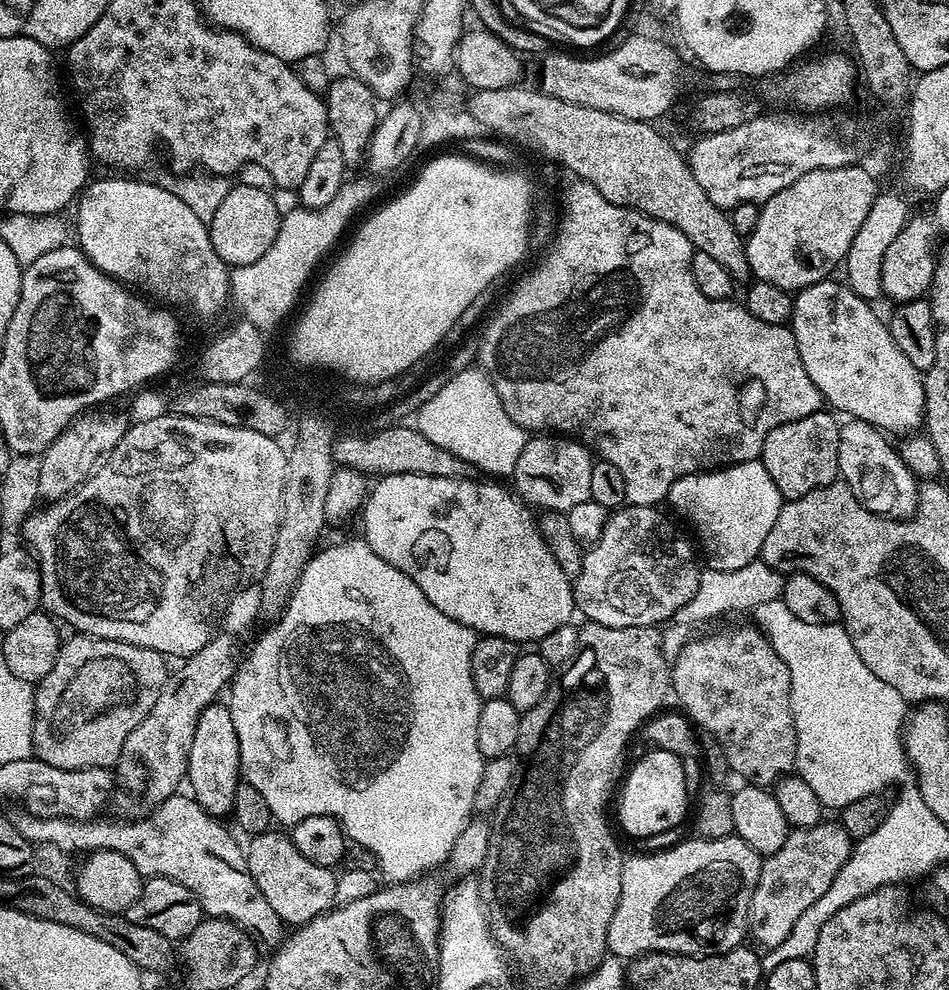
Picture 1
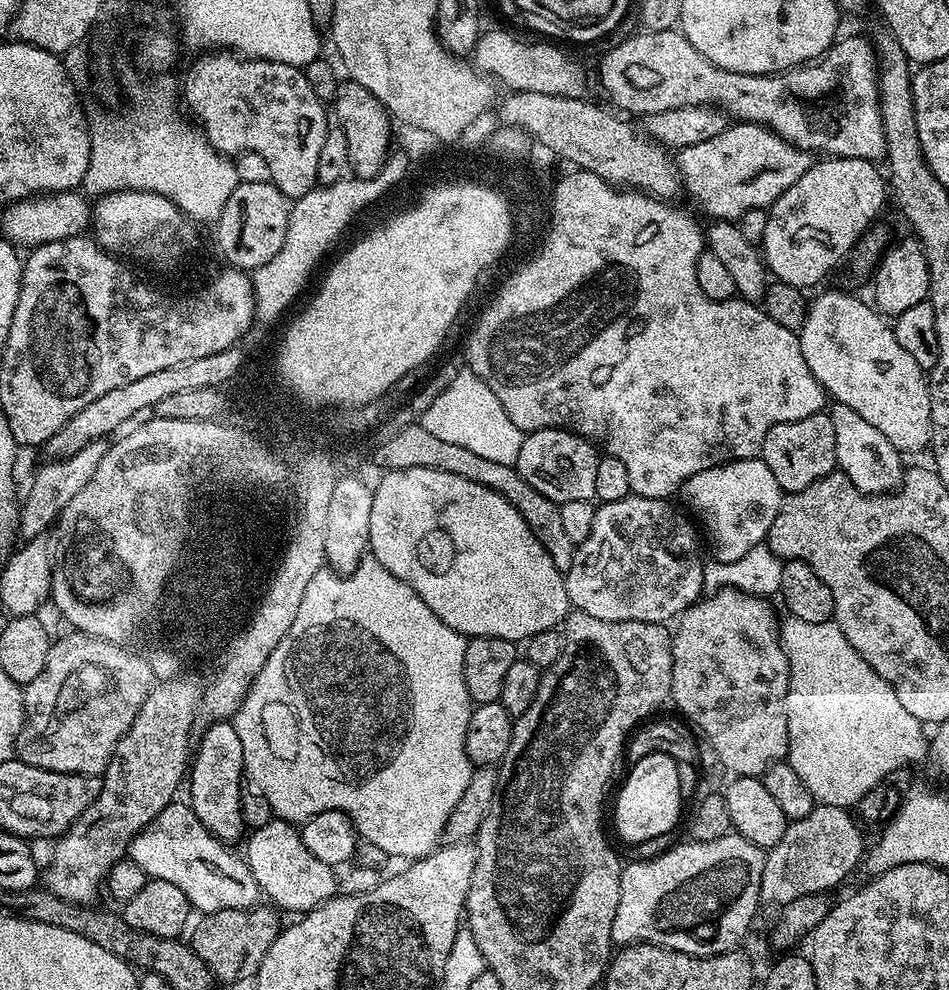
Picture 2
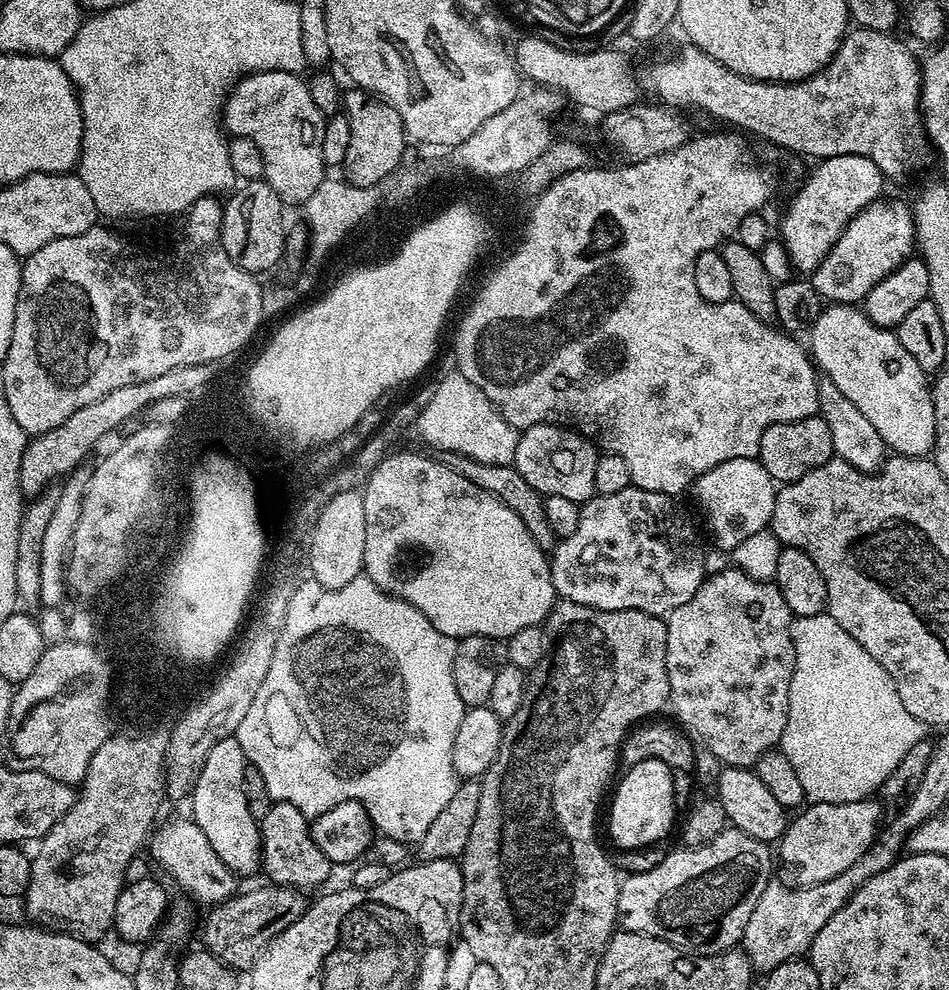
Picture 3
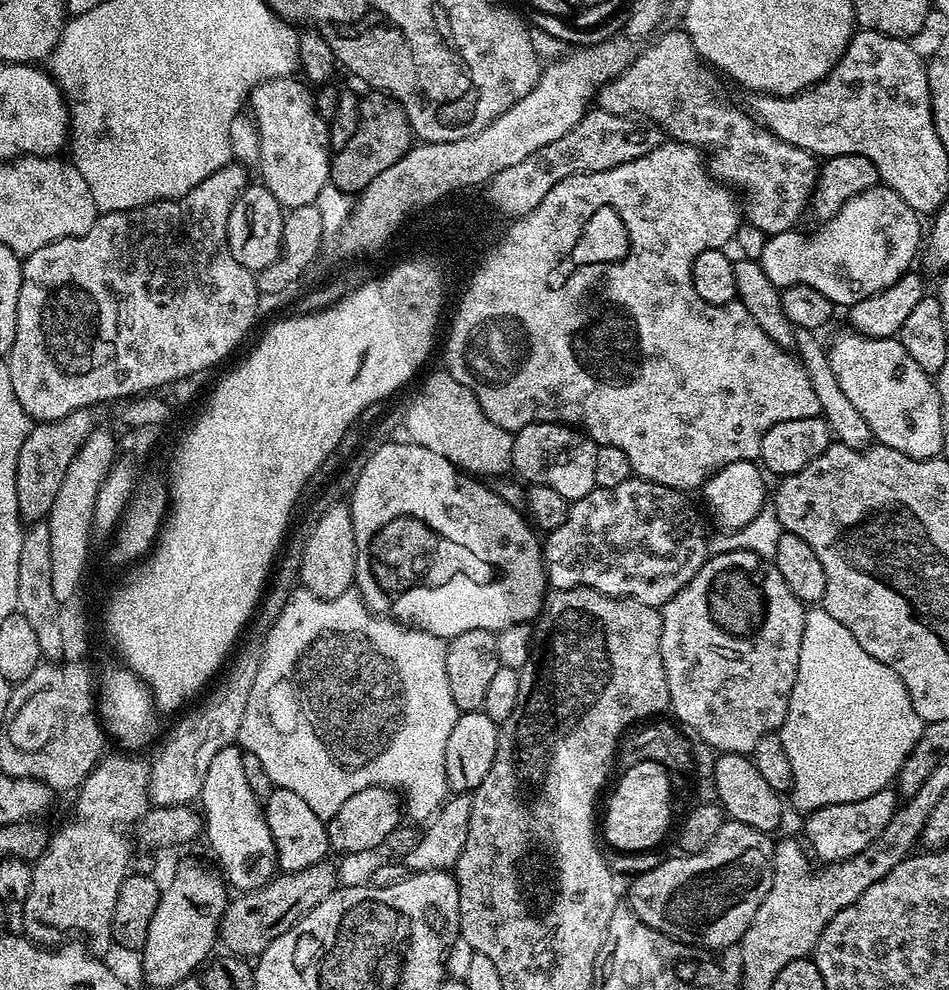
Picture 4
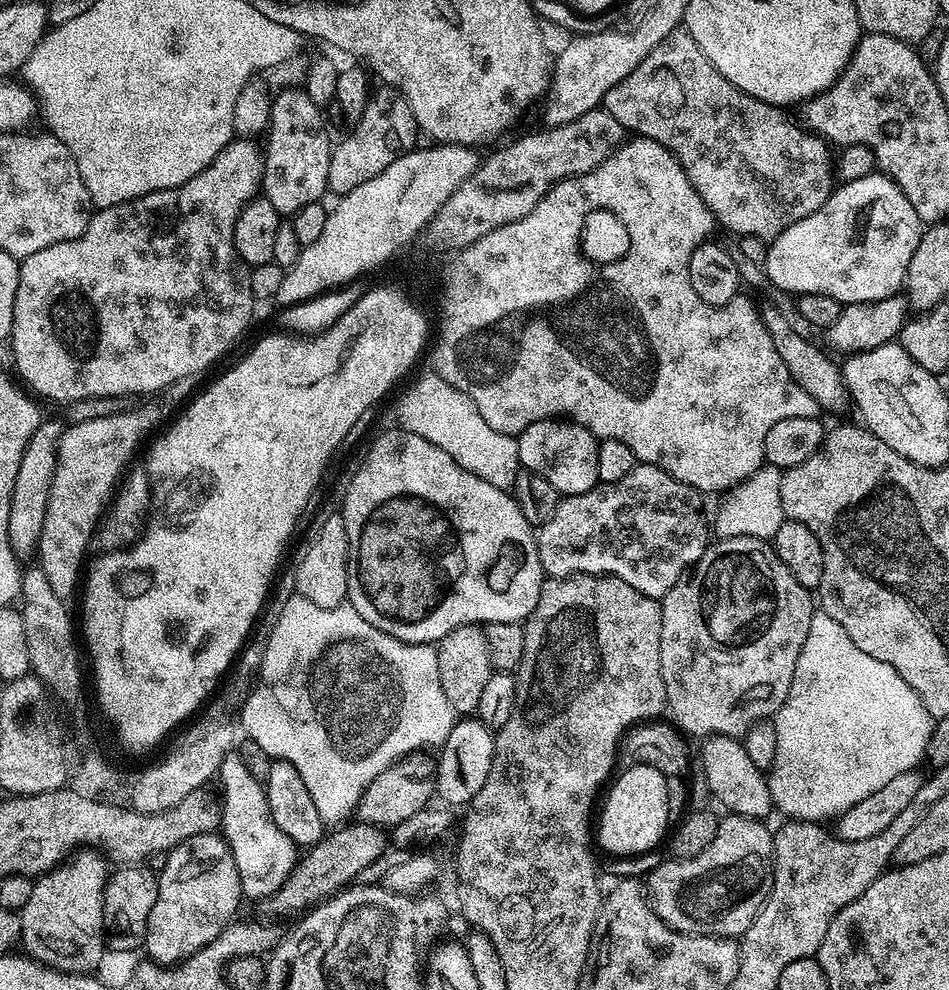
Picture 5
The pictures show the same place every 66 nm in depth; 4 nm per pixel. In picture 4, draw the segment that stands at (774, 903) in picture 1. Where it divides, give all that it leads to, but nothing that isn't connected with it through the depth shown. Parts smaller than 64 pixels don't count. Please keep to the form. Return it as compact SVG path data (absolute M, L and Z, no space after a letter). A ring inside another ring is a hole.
M886 787L878 790L878 794L870 794L870 798L865 800L816 808L807 813L805 820L808 821L804 824L805 837L803 836L803 839L806 844L806 839L808 839L807 847L817 861L832 864L835 860L845 860L866 850L866 846L870 846L870 842L874 842L874 838L878 838L878 834L882 834L882 830L886 830L886 822L890 822L897 807L897 793L891 787Z

